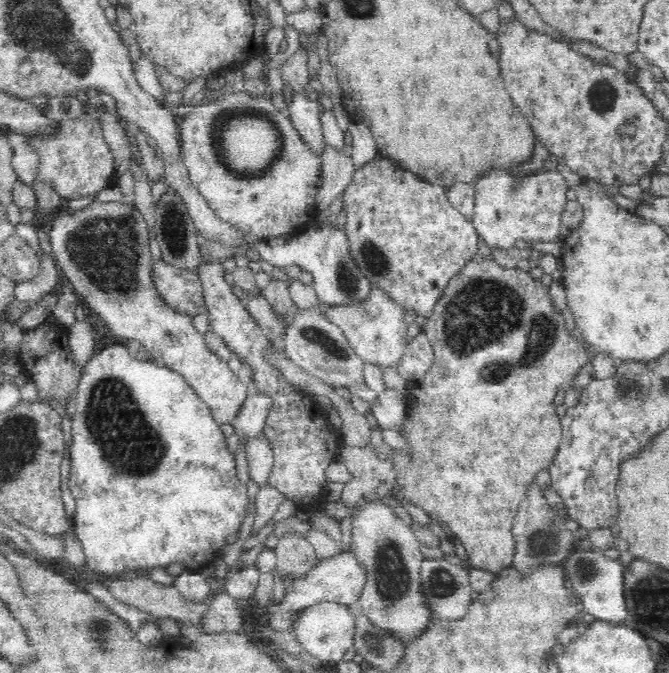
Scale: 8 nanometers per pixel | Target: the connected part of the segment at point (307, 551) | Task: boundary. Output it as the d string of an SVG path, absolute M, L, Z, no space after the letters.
M286 532L273 551L277 561L276 572L286 586L305 577L321 562L315 548L299 533Z

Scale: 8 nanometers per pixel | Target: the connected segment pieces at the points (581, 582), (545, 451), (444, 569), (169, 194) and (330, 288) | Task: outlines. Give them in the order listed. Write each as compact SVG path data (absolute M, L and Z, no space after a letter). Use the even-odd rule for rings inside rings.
M577 543L575 551L568 558L564 569L568 585L582 601L585 614L594 617L595 620L608 622L608 625L612 626L628 623L624 622L624 620L628 620L628 611L624 606L624 595L622 595L623 568L619 560L606 558L602 553L585 552Z
M476 253L467 266L452 278L442 298L437 303L434 314L427 318L422 325L427 340L433 347L432 364L424 378L413 379L408 382L409 389L404 392L406 403L406 416L404 423L396 433L400 433L401 446L392 447L392 480L394 488L401 500L410 502L418 508L422 508L427 516L436 520L438 524L444 524L452 538L457 538L469 555L470 567L490 572L500 572L504 568L511 567L514 557L514 537L512 537L511 525L513 518L519 511L531 484L536 480L538 472L550 470L561 441L560 418L556 417L555 395L560 386L567 386L578 376L581 368L593 356L588 356L586 349L572 339L567 332L562 314L555 311L549 297L549 288L541 284L540 279L533 279L528 272L516 269L503 269L494 263L491 256L483 257ZM510 364L510 370L504 366Z
M425 557L420 564L420 570L418 570L418 587L420 587L420 595L422 595L422 603L426 603L426 606L422 606L422 608L428 607L428 622L435 623L438 622L448 622L448 621L461 621L468 613L469 613L469 606L476 597L474 591L471 589L470 581L469 581L469 573L460 566L450 564L450 562L446 562L445 559L432 559L430 557Z
M166 176L162 177L160 181L162 183L162 194L160 194L155 208L155 231L163 260L176 268L198 271L202 260L200 246L198 245L199 232L195 222L192 220L180 193L167 183Z
M327 220L320 229L310 228L298 236L286 236L273 239L256 239L255 248L261 257L274 267L286 267L298 264L306 271L312 271L314 288L322 309L348 309L351 306L368 306L372 302L373 287L370 282L353 265L348 256L345 234L336 231Z

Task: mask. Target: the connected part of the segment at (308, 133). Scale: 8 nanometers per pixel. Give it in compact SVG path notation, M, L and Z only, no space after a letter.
M302 90L292 93L292 101L286 108L288 115L307 143L314 150L322 153L322 144L324 144L325 138L323 137L318 103L310 100Z

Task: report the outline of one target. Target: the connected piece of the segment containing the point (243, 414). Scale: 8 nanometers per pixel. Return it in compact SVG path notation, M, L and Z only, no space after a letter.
M251 387L246 392L246 398L240 411L234 418L233 432L238 436L239 444L246 444L250 439L255 439L263 434L265 416L269 410L268 397L253 392Z

